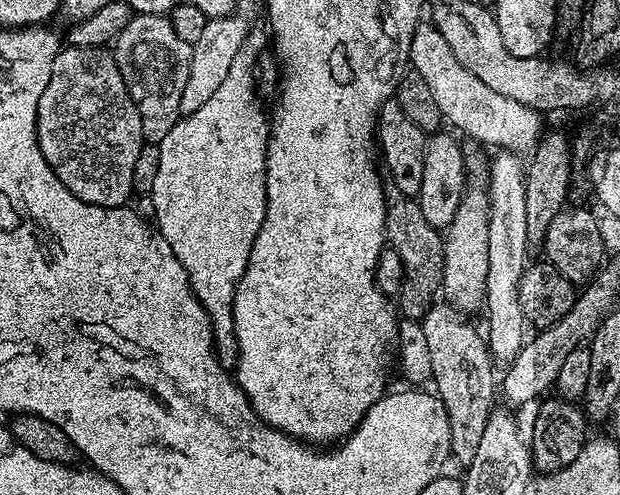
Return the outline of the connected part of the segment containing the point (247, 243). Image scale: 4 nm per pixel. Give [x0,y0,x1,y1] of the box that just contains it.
[151,23,269,369]

